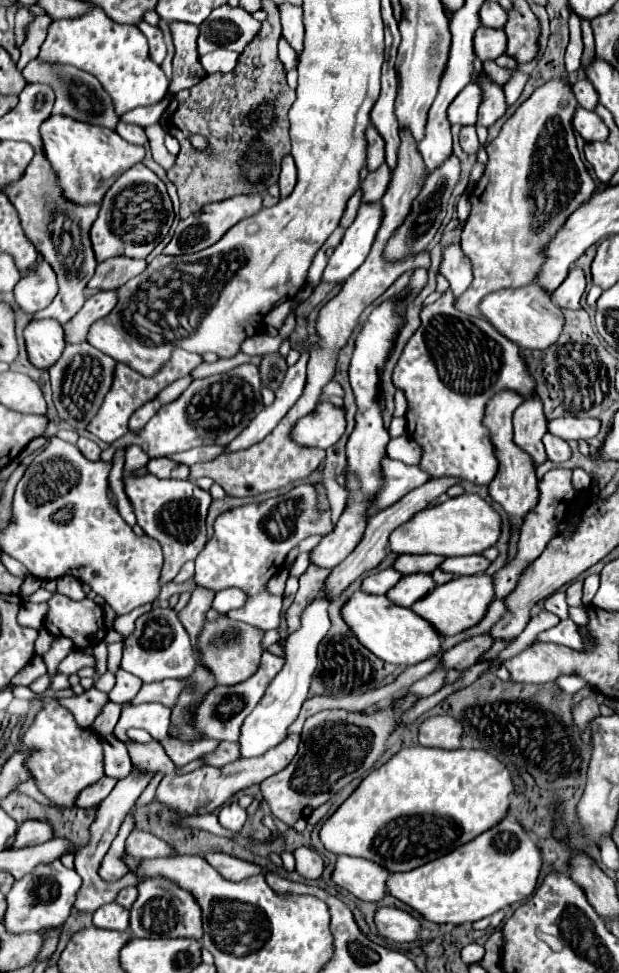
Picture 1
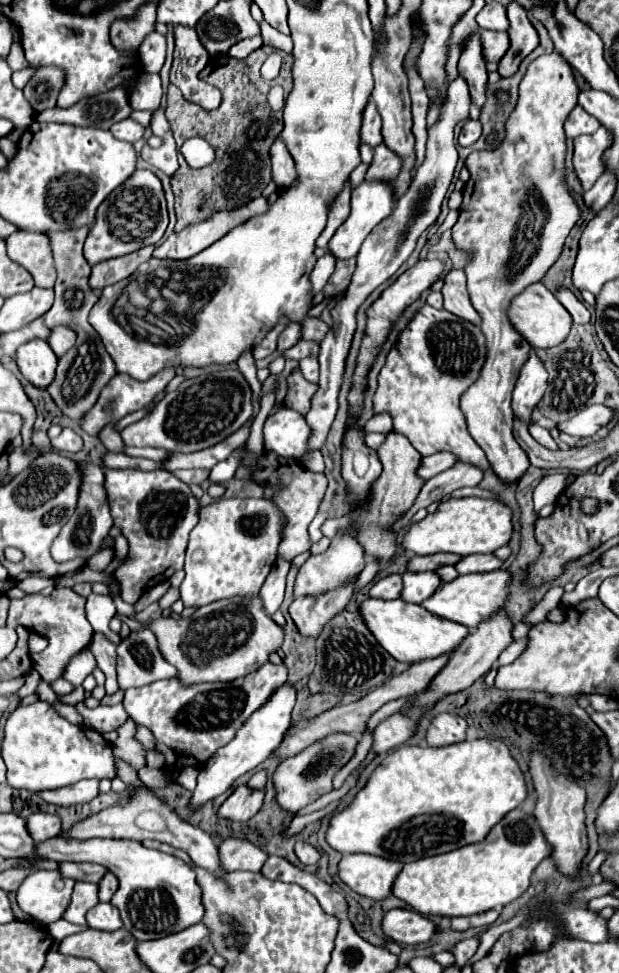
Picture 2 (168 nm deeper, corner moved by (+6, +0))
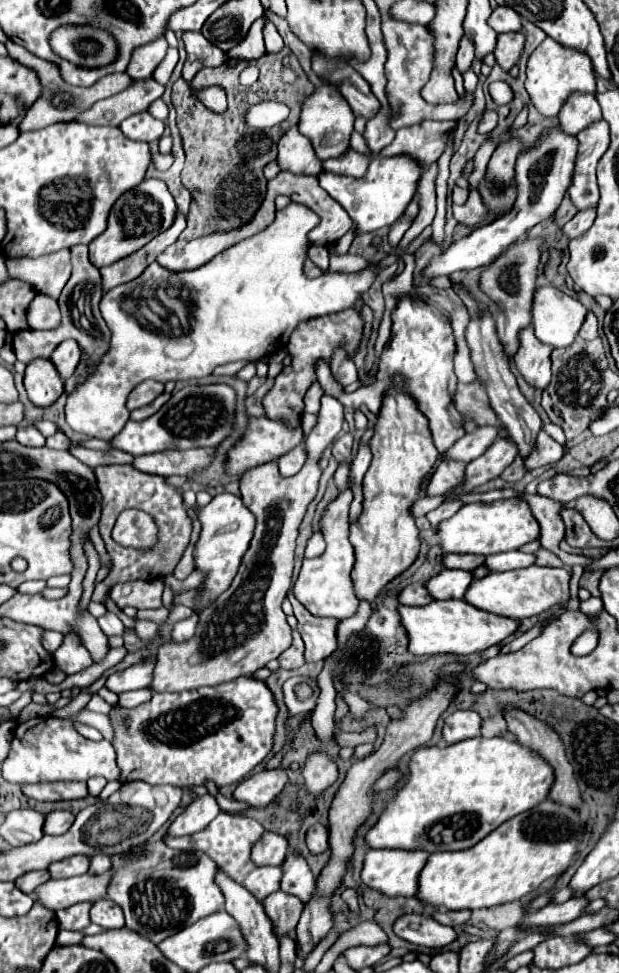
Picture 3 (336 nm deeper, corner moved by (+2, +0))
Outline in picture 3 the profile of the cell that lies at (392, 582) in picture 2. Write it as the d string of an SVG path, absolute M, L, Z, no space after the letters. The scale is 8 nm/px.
M412 583L412 585L406 585L400 593L398 593L398 601L402 605L426 605L432 601L432 597L428 597L424 585L420 583Z

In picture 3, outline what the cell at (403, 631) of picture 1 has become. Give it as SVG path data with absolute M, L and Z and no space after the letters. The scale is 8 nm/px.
M432 601L422 607L398 605L398 615L408 635L408 651L412 655L470 655L500 643L518 627L518 621L478 611L466 601Z

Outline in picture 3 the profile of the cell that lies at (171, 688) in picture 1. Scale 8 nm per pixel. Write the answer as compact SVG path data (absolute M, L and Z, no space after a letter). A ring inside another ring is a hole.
M240 677L222 687L200 687L194 691L182 693L156 693L152 689L152 701L146 705L138 705L134 709L114 709L110 713L114 727L114 749L118 753L120 765L120 781L136 781L142 779L152 785L202 785L206 779L212 779L218 787L228 783L238 783L244 775L248 775L264 757L272 751L272 739L276 731L276 715L278 705L274 701L274 693L266 685L266 681L254 677ZM124 717L132 717L128 729L122 727Z

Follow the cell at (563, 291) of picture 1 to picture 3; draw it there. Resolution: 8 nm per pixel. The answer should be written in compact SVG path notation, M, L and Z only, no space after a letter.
M588 311L588 317L584 319L584 325L580 329L580 337L586 341L598 337L598 321L596 321L596 315L592 311Z

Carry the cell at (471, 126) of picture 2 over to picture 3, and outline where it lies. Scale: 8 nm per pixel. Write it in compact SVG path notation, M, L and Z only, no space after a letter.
M486 111L484 115L482 115L482 119L480 119L480 123L478 123L478 133L490 133L494 127L496 127L496 119L498 119L498 115L494 113L494 111Z

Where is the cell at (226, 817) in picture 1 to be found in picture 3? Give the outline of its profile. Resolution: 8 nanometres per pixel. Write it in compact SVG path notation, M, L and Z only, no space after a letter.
M284 769L254 773L248 779L240 781L240 785L234 791L234 799L242 801L242 803L246 803L246 805L250 805L254 809L264 809L282 791L286 779L288 777L286 777Z

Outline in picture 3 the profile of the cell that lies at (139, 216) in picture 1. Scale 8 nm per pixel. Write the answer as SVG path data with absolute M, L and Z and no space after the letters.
M144 179L136 189L130 189L128 193L120 195L120 199L114 203L108 215L108 227L106 231L96 237L90 243L90 261L94 267L112 265L114 261L138 251L148 241L164 233L168 227L172 227L172 221L176 217L176 203L162 179Z

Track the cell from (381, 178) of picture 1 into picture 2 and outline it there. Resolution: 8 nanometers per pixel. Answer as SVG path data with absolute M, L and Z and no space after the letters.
M380 143L374 149L374 159L372 159L372 165L368 167L366 177L394 181L398 177L400 169L402 169L402 159L394 151L390 151L384 143Z

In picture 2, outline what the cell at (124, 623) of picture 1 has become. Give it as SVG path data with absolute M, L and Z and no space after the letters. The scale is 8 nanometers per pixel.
M108 469L106 493L114 519L114 527L128 539L128 555L114 571L122 585L122 599L136 603L150 587L166 581L172 573L184 567L184 549L188 545L188 533L196 527L198 501L188 485L164 469L136 471L136 469Z

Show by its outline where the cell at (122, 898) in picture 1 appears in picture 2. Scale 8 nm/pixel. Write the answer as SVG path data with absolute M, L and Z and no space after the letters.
M108 871L108 873L100 879L100 883L98 883L98 899L100 899L100 901L110 901L114 891L116 891L116 877Z

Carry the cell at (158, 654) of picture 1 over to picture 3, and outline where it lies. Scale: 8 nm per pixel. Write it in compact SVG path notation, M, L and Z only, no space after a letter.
M146 655L140 663L112 673L106 681L106 687L114 693L124 693L124 691L132 691L132 689L144 689L152 683L152 673L154 673L154 665L156 659L154 655Z

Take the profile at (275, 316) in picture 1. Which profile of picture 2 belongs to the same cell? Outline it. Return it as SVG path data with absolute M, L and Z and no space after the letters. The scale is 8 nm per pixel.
M328 251L324 257L320 257L320 259L316 261L316 267L314 267L312 275L310 275L314 293L318 293L318 291L326 285L328 277L330 277L332 271L334 271L334 265L336 265L336 257L334 257L330 251Z

